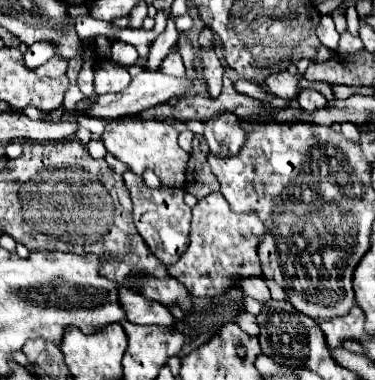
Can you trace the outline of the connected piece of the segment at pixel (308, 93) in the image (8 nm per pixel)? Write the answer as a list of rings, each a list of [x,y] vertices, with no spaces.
[[[303,90],[303,92],[299,94],[297,102],[299,102],[301,110],[307,110],[307,112],[321,110],[321,108],[327,104],[325,96],[323,96],[323,94],[319,94],[319,92],[315,92],[315,90]]]

